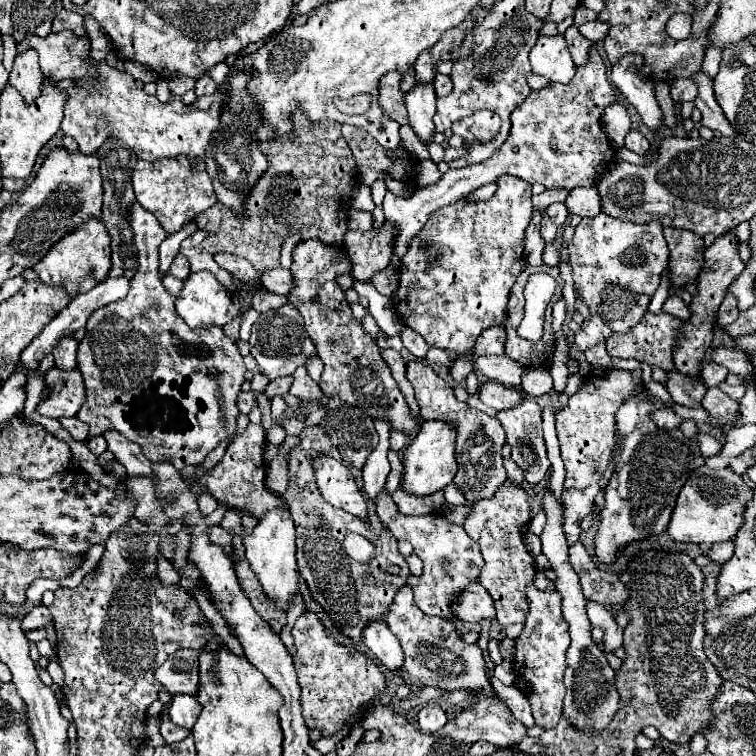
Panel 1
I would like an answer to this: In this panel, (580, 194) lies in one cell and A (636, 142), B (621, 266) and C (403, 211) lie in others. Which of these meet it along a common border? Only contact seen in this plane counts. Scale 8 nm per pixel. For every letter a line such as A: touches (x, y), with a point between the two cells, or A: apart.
A: apart
B: touches (592, 215)
C: touches (582, 186)

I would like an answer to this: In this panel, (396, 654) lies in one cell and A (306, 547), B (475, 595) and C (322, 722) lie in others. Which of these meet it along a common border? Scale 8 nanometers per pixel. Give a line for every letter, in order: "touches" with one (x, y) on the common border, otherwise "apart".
A: touches (368, 623)
B: apart
C: touches (385, 671)

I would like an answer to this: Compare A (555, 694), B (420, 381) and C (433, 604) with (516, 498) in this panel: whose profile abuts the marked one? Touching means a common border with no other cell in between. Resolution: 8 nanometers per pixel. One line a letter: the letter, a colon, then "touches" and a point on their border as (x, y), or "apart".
A: touches (528, 601)
B: touches (492, 495)
C: touches (478, 546)

